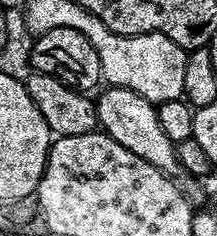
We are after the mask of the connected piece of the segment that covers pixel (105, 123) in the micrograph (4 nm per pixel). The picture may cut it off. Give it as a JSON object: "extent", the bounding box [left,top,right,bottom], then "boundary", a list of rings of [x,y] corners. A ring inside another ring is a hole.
{"extent":[95,87,178,175],"boundary":[[[109,87],[106,93],[96,98],[95,108],[100,128],[115,143],[123,143],[127,151],[135,151],[139,159],[147,159],[159,171],[173,175],[178,172],[177,147],[175,142],[167,139],[167,131],[163,131],[159,123],[157,106],[143,99],[143,95],[135,95],[135,91],[127,91],[123,87]],[[176,171],[176,172],[175,172]]]}

